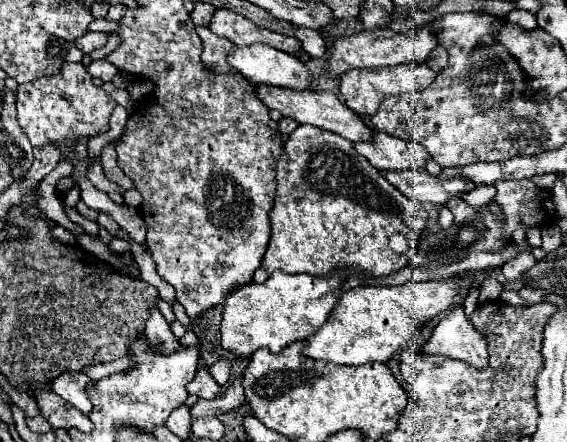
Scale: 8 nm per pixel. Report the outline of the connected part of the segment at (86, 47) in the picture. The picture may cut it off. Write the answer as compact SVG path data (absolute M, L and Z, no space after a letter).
M87 32L85 36L77 38L73 44L75 44L81 52L89 54L89 52L93 52L93 50L97 50L97 48L103 48L105 42L107 42L107 38L109 38L107 32Z

